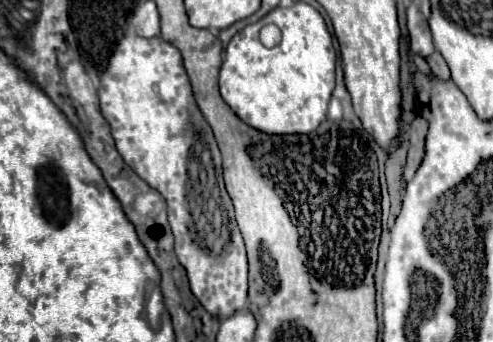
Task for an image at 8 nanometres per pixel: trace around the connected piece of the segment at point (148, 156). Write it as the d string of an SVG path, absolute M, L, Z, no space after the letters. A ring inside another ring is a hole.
M127 35L119 41L109 59L109 67L101 75L99 87L101 113L111 125L117 151L123 161L167 201L169 225L175 235L175 255L185 267L191 293L205 307L209 315L223 321L247 307L247 257L243 237L237 229L233 205L223 185L221 155L213 139L211 127L203 119L183 69L179 49L163 43L159 37L143 39Z

